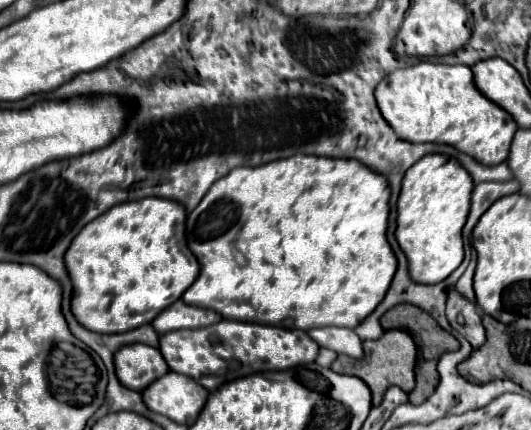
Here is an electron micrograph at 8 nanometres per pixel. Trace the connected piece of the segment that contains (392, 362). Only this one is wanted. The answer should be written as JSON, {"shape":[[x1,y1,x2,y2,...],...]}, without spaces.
{"shape":[[390,329,376,341,364,341,364,357,362,359,350,361,348,355,338,355,336,361,332,363,332,369,336,373,360,377,370,387,374,407,380,405,386,389,392,387,392,385,398,385,402,391,410,393,416,385,414,367,416,367,416,345,414,345,412,337,406,331,400,331,400,329]]}

